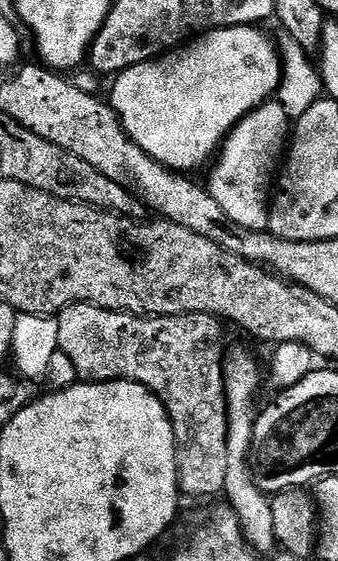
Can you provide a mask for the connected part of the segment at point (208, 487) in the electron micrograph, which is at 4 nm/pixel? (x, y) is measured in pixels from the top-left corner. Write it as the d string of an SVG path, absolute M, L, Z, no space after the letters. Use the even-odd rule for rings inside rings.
M74 302L56 315L59 324L59 349L75 364L78 379L86 382L138 382L146 386L165 405L167 416L173 425L177 437L177 479L181 485L182 495L193 498L209 498L212 494L220 495L225 489L227 480L227 416L225 415L225 377L223 376L222 361L227 349L225 334L221 331L222 323L211 314L176 314L159 318L156 316L138 316L136 314L121 314L118 310L104 310L92 306L90 302Z

